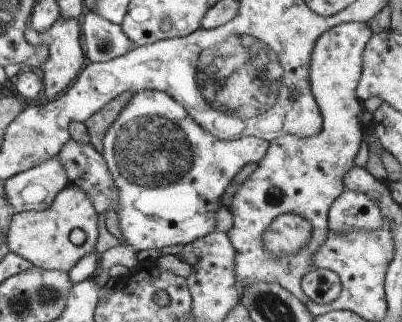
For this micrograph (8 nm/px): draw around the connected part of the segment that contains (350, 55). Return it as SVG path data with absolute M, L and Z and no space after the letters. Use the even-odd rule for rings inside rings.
M356 21L331 27L317 38L311 51L308 77L313 96L323 117L322 129L319 134L312 137L301 138L297 135L285 135L272 140L265 156L258 162L256 170L239 185L235 192L231 205L228 206L233 217L233 226L226 235L236 252L233 272L241 296L243 296L245 288L255 283L279 283L291 291L302 303L310 302L308 296L303 292L300 282L305 273L315 268L313 258L320 246L328 239L328 212L331 203L335 202L347 188L344 179L349 170L355 166L355 156L357 156L357 152L361 148L361 140L363 140L362 120L365 109L362 107L363 102L358 98L356 88L362 75L362 54L371 37L369 25ZM283 213L295 213L307 219L312 224L313 236L297 254L275 259L264 249L262 236L275 217Z

